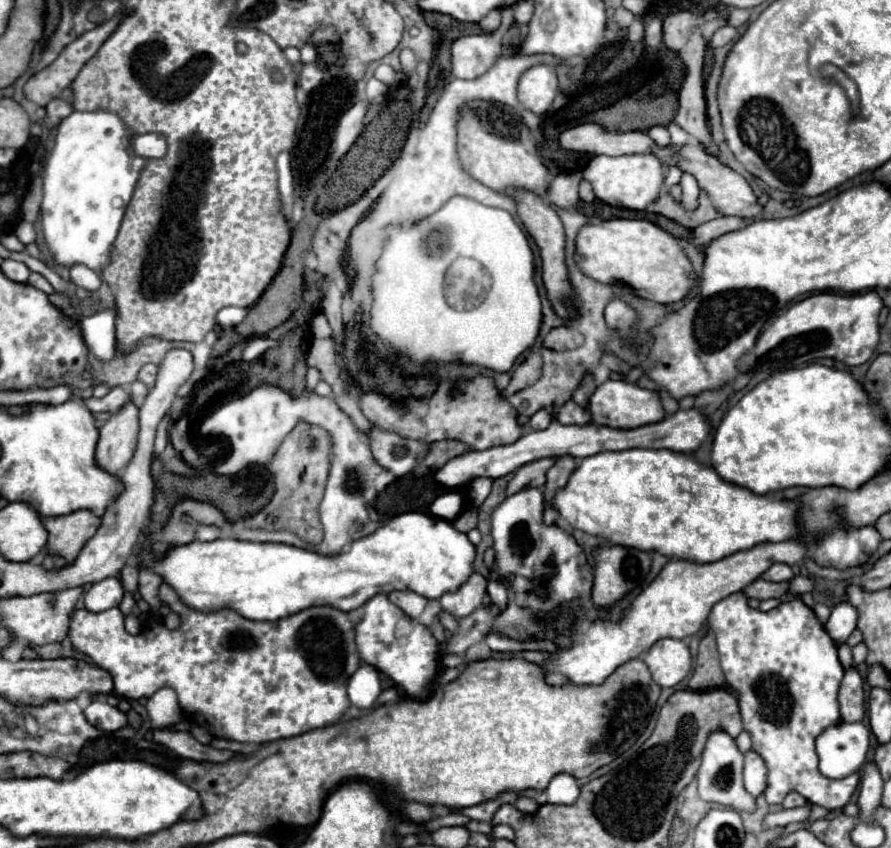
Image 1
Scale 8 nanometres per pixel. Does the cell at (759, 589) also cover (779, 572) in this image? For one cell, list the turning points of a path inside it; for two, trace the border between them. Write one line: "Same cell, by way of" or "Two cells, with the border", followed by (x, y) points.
Two cells, with the border (761, 578), (765, 579), (765, 581), (775, 583), (788, 582)

